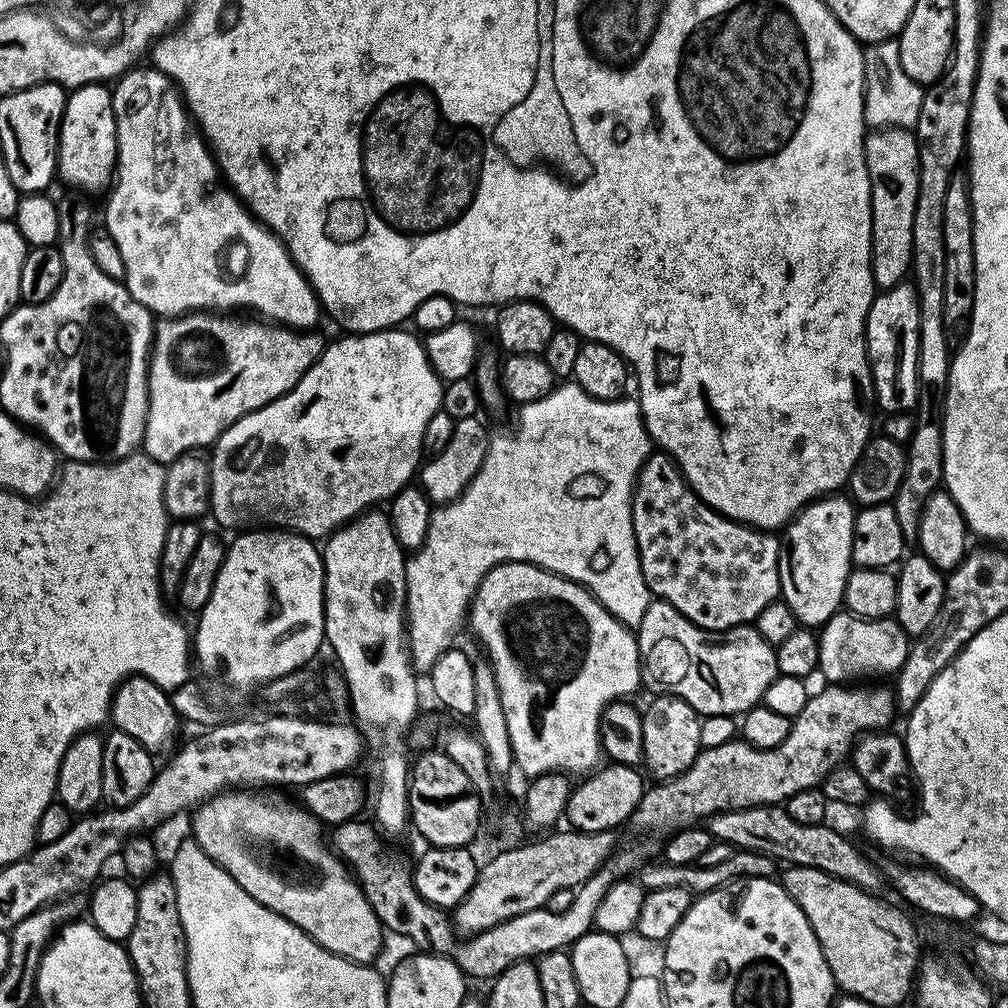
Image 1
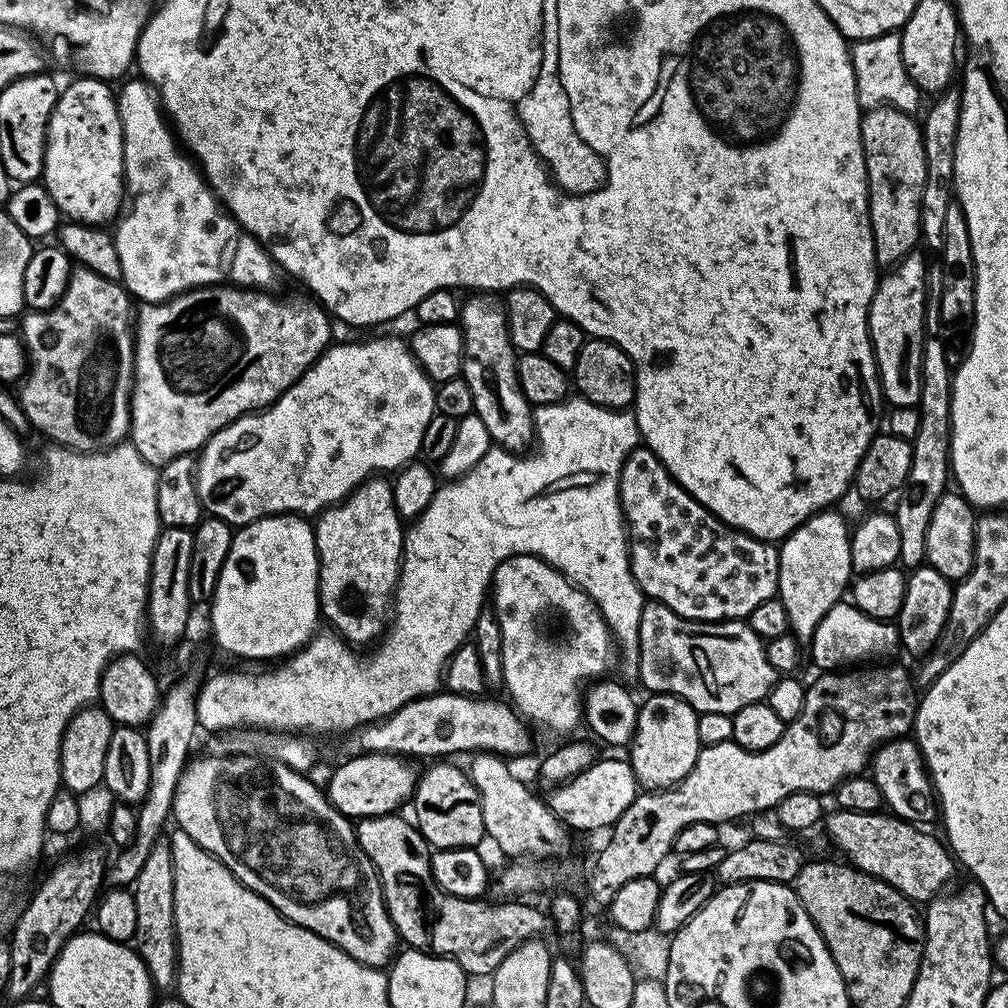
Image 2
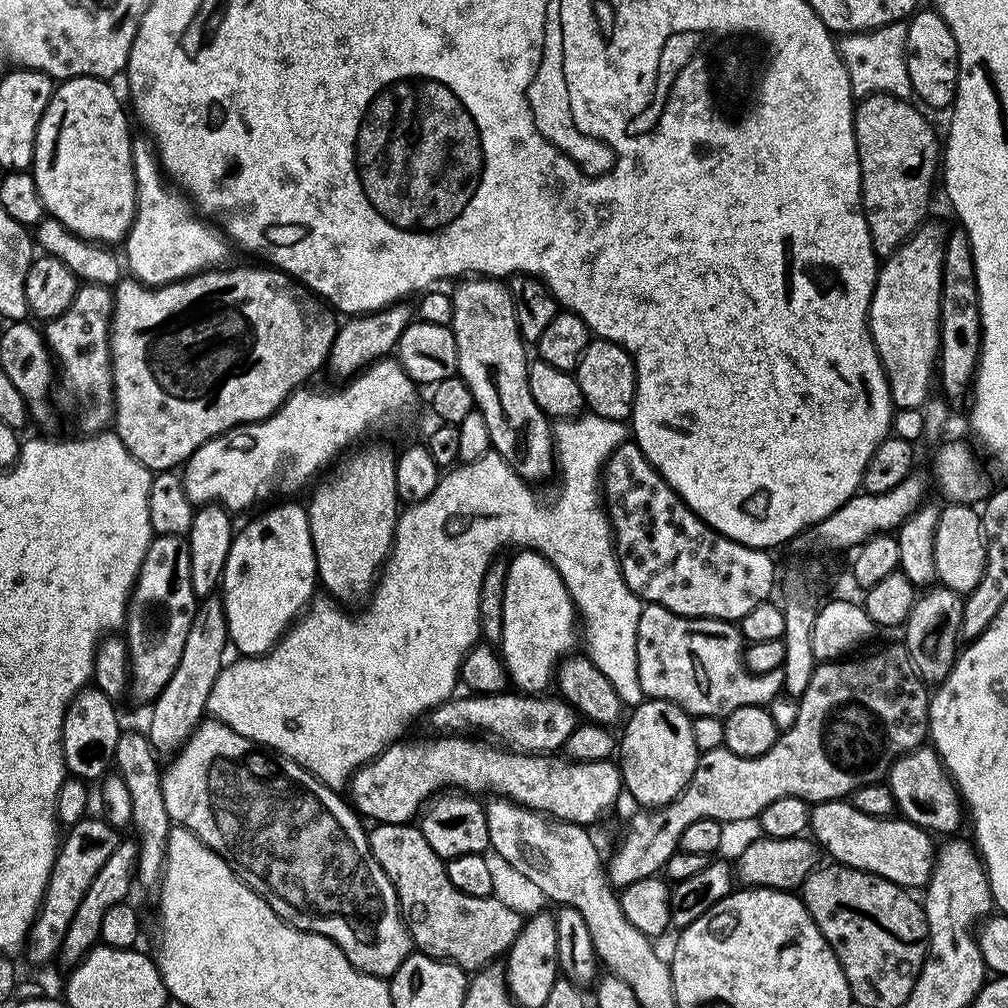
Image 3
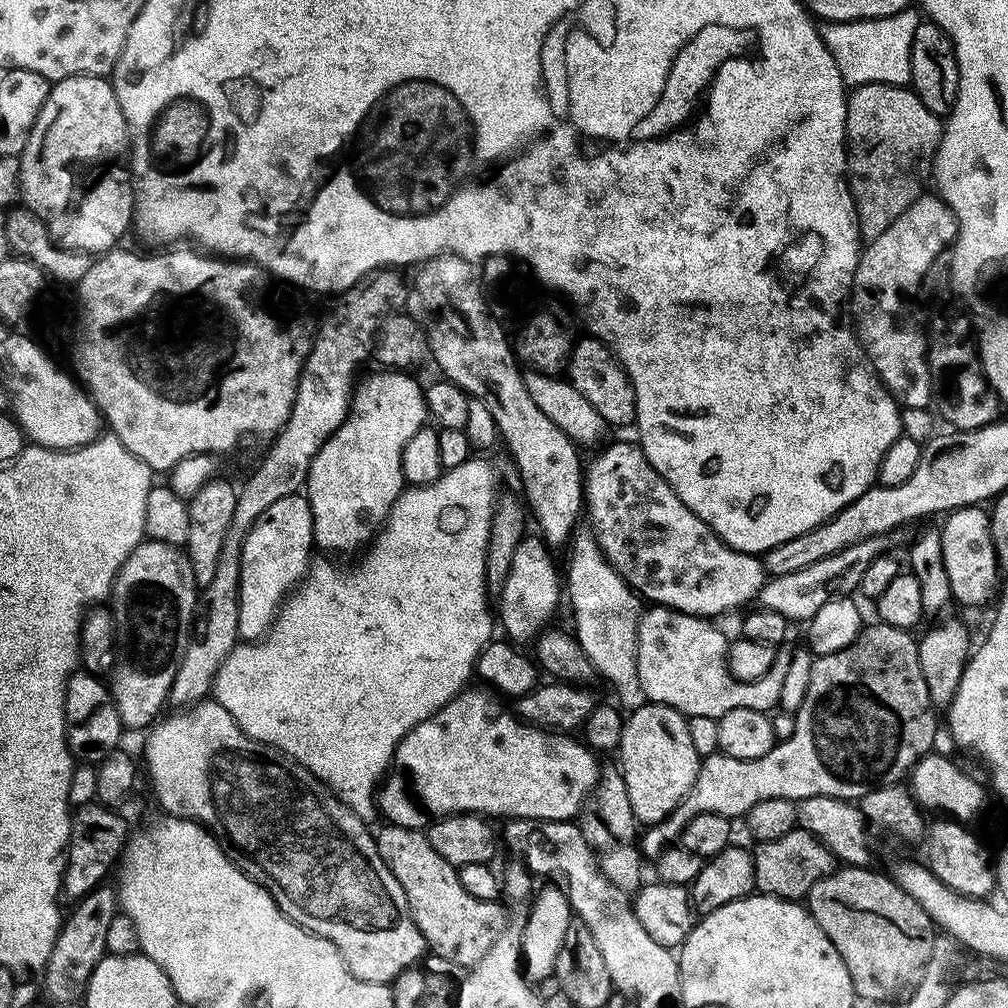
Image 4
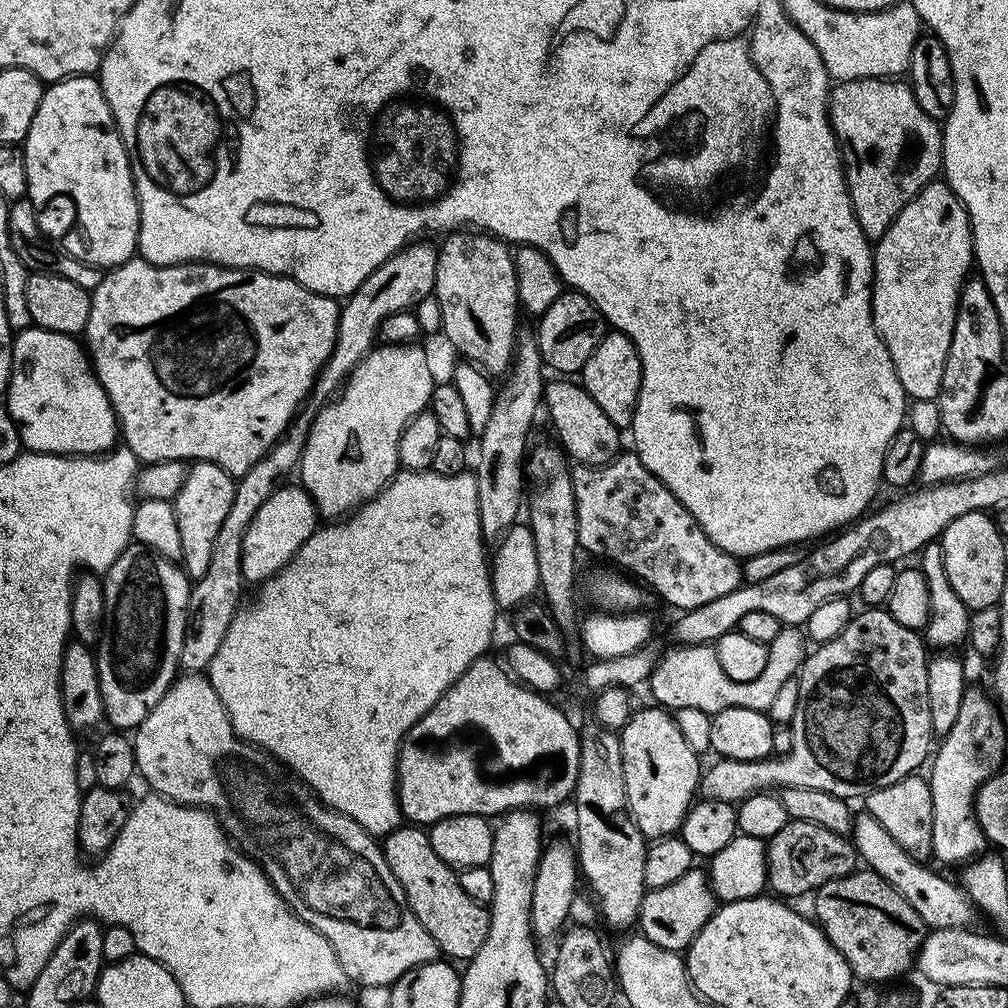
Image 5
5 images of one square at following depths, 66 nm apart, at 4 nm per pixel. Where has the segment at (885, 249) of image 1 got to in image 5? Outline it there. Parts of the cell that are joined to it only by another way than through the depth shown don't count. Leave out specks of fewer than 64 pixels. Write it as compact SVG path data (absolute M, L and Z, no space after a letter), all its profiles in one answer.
M867 76L861 80L845 80L837 83L835 87L831 89L828 97L828 121L832 123L832 129L836 135L836 144L840 147L840 159L844 162L844 180L848 183L848 193L852 199L852 209L858 218L858 226L862 226L865 236L872 242L879 240L880 235L894 222L894 218L898 218L898 214L901 210L905 208L927 184L933 183L933 181L937 179L944 162L944 134L941 125L937 123L937 121L930 119L922 110L922 106L918 106L916 96L912 92L911 87L909 87L907 83L899 84L900 82L901 81L896 78L881 78L878 76Z

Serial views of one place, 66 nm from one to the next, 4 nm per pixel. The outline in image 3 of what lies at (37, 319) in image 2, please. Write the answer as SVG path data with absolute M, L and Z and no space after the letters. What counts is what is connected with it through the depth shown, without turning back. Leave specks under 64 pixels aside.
M81 283L74 294L74 302L66 306L58 318L43 325L42 335L49 353L58 366L60 404L72 415L81 433L105 431L113 423L110 407L112 386L112 351L108 348L108 334L112 326L113 293L101 284Z

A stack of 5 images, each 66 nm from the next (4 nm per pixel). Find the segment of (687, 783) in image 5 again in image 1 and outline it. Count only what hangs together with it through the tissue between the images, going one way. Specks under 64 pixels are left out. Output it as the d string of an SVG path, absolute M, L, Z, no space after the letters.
M660 694L655 699L656 701L642 712L643 763L648 764L649 770L656 775L657 781L663 782L682 775L696 761L696 755L702 751L700 746L701 717L685 700L679 700L677 696Z

